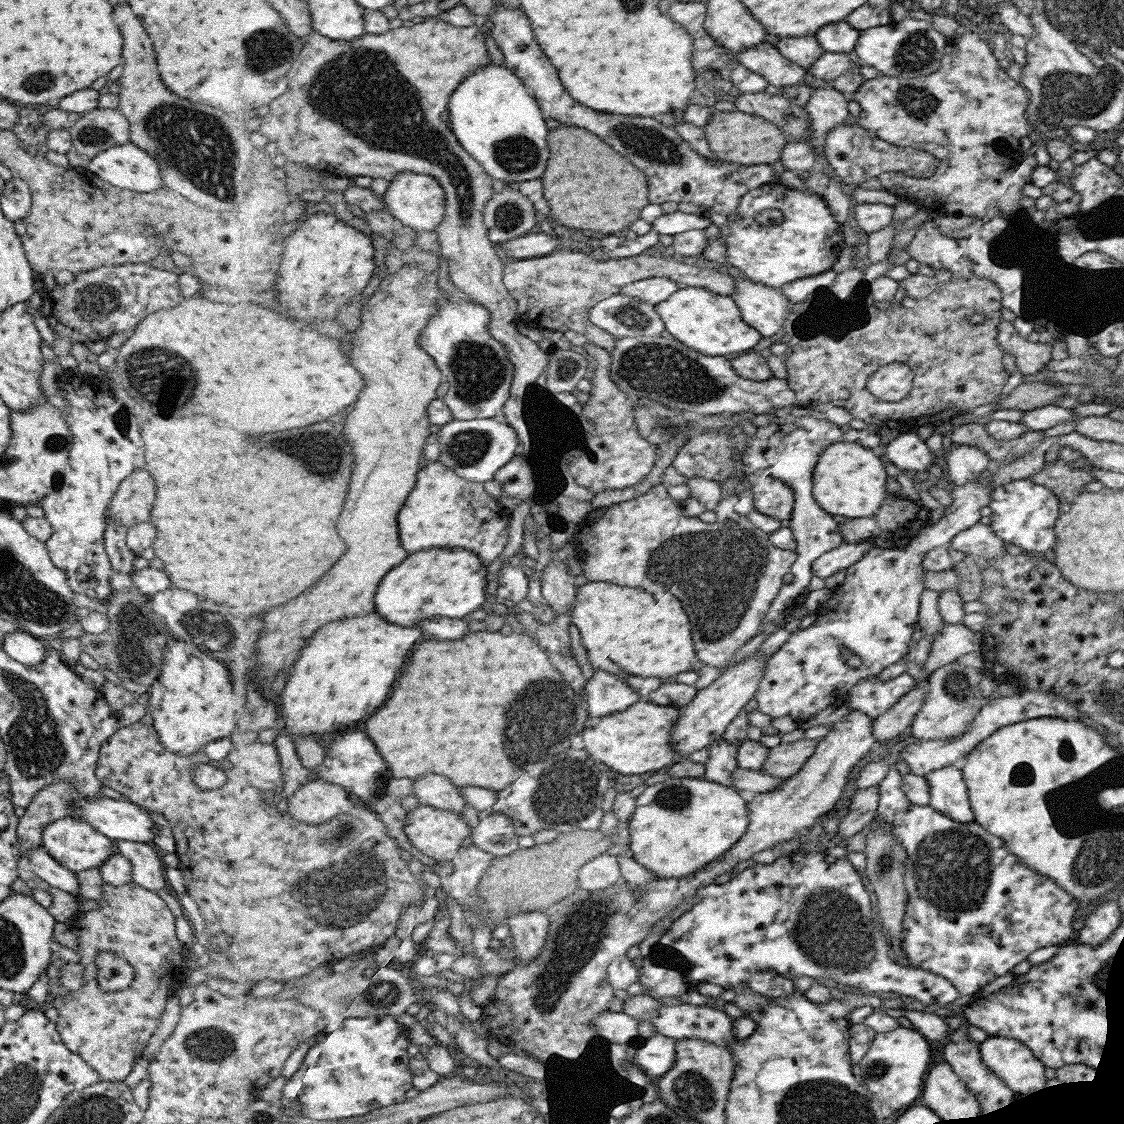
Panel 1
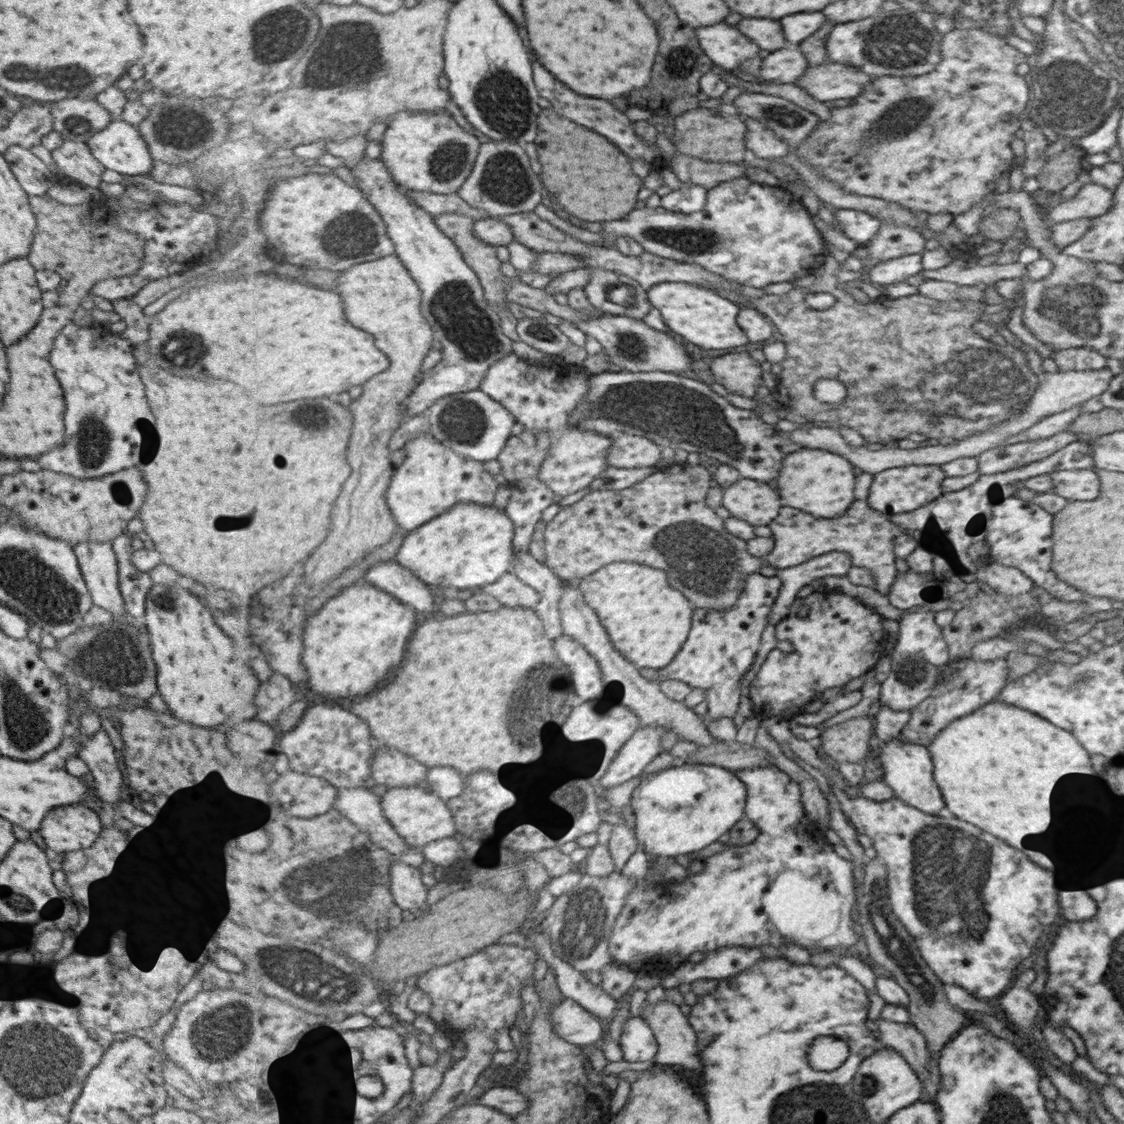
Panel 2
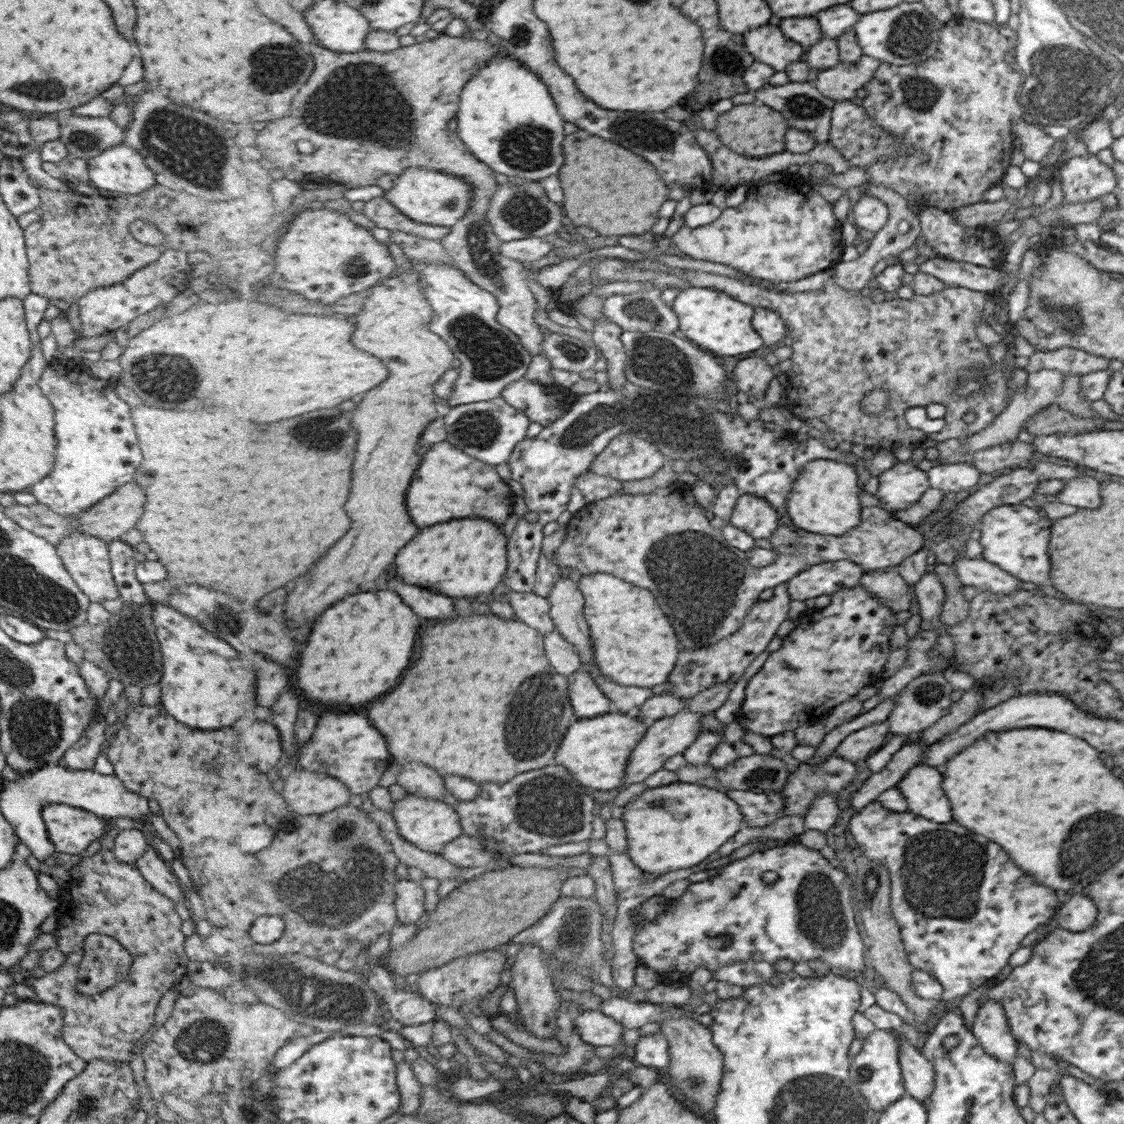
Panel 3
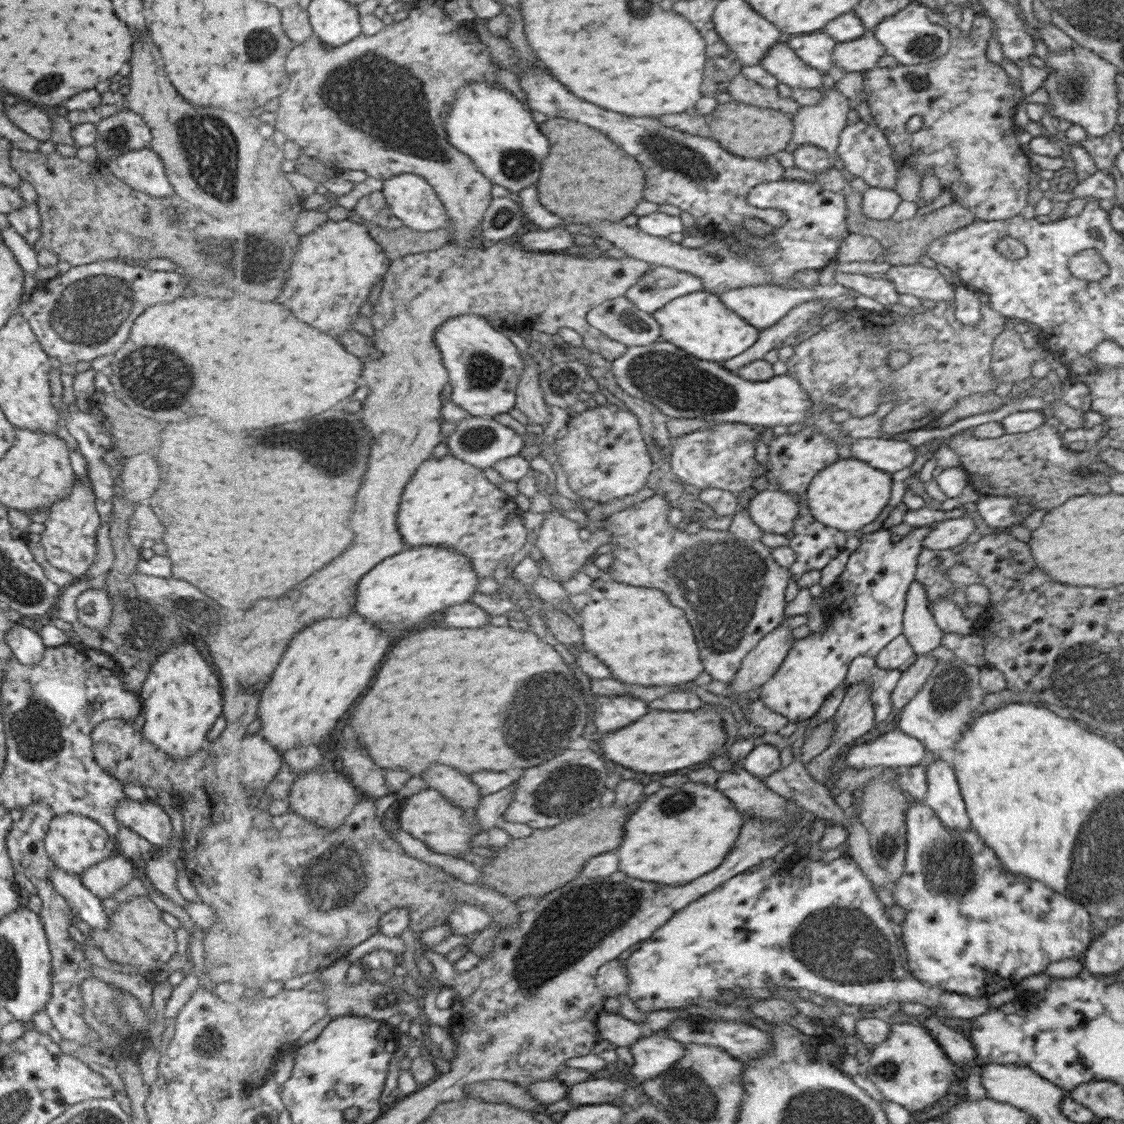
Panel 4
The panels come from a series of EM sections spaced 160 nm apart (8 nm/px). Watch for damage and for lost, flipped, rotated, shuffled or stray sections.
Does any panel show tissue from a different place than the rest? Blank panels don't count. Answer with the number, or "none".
none

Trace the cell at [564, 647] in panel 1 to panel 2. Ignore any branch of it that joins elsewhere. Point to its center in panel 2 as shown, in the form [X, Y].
[514, 594]

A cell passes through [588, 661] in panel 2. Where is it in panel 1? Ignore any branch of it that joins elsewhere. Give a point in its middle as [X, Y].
[607, 695]

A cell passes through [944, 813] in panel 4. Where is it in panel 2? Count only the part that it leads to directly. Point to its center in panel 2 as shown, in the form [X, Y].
[908, 767]

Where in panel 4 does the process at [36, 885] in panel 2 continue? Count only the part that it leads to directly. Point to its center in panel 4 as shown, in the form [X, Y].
[13, 963]

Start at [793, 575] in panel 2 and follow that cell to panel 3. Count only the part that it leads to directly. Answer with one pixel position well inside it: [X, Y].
[826, 578]

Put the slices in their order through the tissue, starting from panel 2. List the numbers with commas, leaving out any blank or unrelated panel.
2, 3, 1, 4

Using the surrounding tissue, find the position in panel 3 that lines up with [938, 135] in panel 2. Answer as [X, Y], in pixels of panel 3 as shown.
[938, 125]

